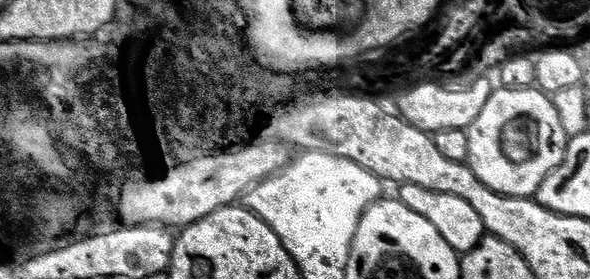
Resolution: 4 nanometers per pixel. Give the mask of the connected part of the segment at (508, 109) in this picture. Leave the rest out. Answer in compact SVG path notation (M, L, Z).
M496 88L492 93L489 103L485 103L481 115L471 124L467 130L469 135L469 159L466 164L471 166L473 175L485 183L493 191L497 191L506 197L530 197L534 198L539 192L541 183L567 155L568 136L561 125L561 118L557 113L557 107L552 98L542 89L505 89Z

